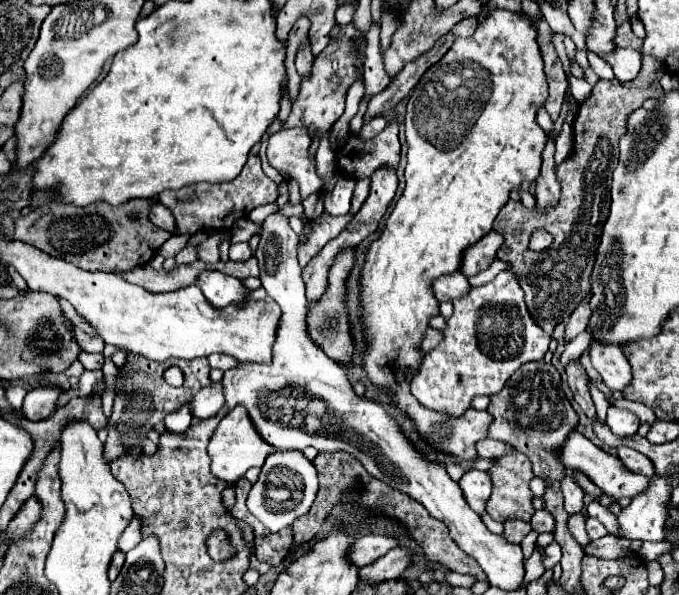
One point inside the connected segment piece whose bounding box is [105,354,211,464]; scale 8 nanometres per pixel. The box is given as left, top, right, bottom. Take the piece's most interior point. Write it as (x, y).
(146, 399)

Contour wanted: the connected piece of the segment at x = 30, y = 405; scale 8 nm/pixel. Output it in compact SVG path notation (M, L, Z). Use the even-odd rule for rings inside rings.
M47 384L47 386L35 386L29 388L25 400L23 400L23 414L29 420L45 420L49 414L53 414L59 408L59 398L65 390Z

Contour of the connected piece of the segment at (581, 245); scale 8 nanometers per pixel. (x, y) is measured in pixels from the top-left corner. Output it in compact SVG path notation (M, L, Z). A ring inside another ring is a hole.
M645 56L641 72L635 80L599 80L593 86L591 96L579 104L573 124L573 152L557 166L561 182L561 200L557 208L537 214L535 210L521 206L521 202L509 200L493 222L493 230L505 238L497 258L511 262L511 270L517 274L525 292L529 312L547 334L551 334L559 322L569 320L575 306L579 306L589 294L589 276L601 242L601 224L609 214L609 178L617 168L617 142L625 134L629 114L635 112L647 98L663 96L663 88L659 86L661 76L663 62L653 56ZM537 228L543 228L553 236L553 244L541 252L529 250L529 238Z

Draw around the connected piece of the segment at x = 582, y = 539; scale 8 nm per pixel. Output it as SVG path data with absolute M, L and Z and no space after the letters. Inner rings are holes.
M583 513L570 515L568 519L568 528L581 546L586 546L591 542L585 528L586 520L587 518Z

